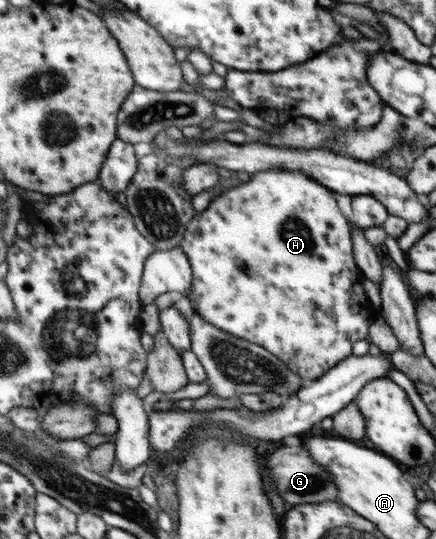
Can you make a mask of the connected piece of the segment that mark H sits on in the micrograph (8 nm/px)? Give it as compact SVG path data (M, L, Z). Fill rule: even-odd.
M272 168L256 172L252 175L252 179L227 189L215 200L212 200L205 211L195 214L193 220L185 227L183 241L178 245L178 248L183 250L189 258L189 264L193 269L193 285L191 285L191 293L186 297L193 303L197 314L200 314L201 318L207 322L213 323L213 326L219 330L262 346L287 366L293 366L293 370L301 378L318 379L334 365L351 356L353 343L368 338L368 330L376 314L365 294L364 272L354 260L350 223L347 216L338 207L338 202L335 201L333 194L331 189L309 178L300 170Z

